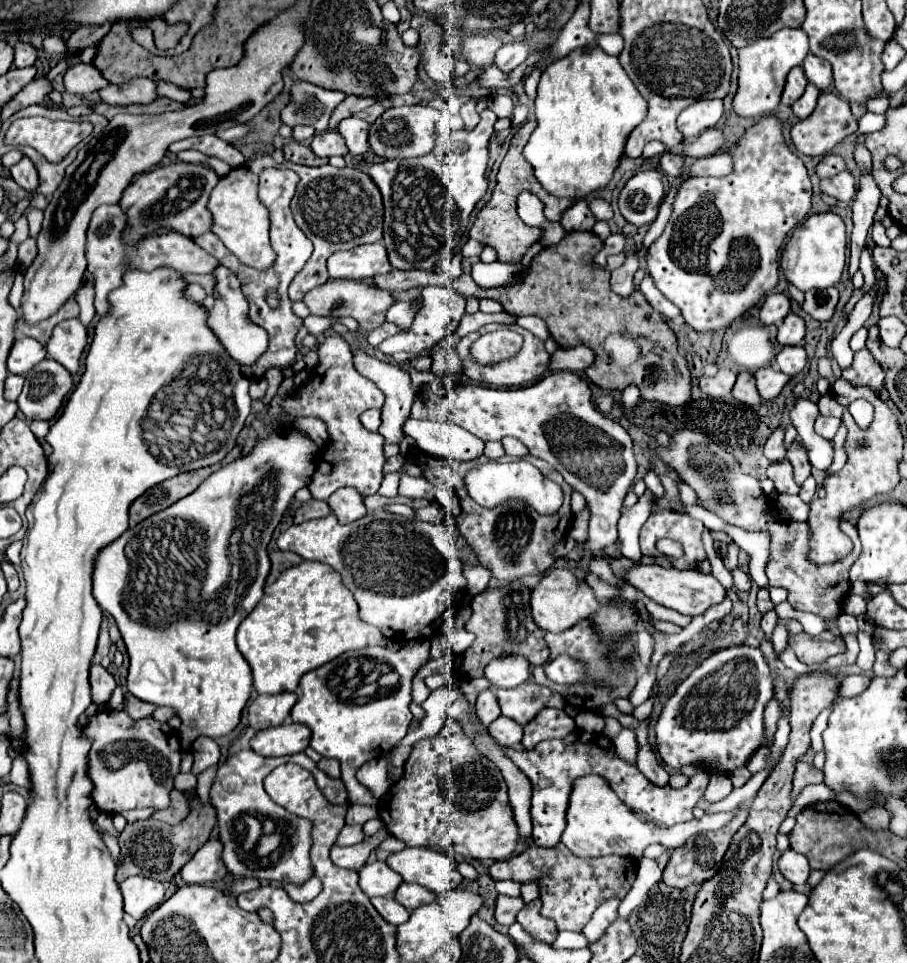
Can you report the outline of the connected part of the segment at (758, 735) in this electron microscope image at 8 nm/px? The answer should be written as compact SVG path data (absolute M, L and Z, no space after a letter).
M732 645L716 655L710 655L700 663L686 681L682 681L676 693L668 699L662 709L662 715L656 723L656 745L662 761L680 769L690 763L700 763L708 771L720 771L722 775L730 775L734 769L744 767L750 755L764 745L764 705L772 697L772 679L770 667L760 649L748 645Z

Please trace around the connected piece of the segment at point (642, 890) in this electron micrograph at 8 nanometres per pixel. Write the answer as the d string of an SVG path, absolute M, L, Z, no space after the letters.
M642 857L642 859L638 861L638 877L636 877L636 881L634 881L630 893L622 899L622 903L620 903L620 907L618 907L618 917L628 919L630 913L632 913L632 909L644 899L646 891L648 891L654 883L658 883L660 879L662 879L662 871L658 869L656 861Z

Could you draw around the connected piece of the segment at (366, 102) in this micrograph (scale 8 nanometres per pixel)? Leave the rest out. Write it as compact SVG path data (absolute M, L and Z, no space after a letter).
M348 95L340 107L332 113L332 119L330 119L330 129L336 129L338 123L350 115L356 115L358 111L370 107L372 103L376 103L376 99L366 99L366 97L354 97L354 95Z

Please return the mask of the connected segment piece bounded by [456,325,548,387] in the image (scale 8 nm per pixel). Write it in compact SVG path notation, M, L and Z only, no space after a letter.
M490 325L490 327L482 327L480 331L462 337L460 343L456 345L456 355L458 355L460 361L462 361L462 373L464 373L466 377L470 377L472 381L478 381L478 383L488 383L488 385L492 385L492 387L520 387L520 385L528 385L530 381L538 379L540 375L544 375L544 373L548 371L548 353L546 353L546 349L544 349L544 341L538 339L536 335L532 335L532 333L526 331L526 329L520 329L520 335L524 335L524 347L518 351L516 357L506 359L506 361L496 363L496 365L476 365L476 363L472 361L470 353L468 353L468 347L470 347L482 333L486 333L486 331L490 331L490 329L494 329L494 327L492 327L492 325Z

